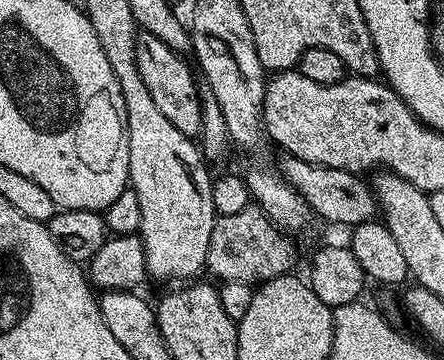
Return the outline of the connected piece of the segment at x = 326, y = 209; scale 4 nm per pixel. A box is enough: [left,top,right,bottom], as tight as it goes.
[277,154,377,229]

